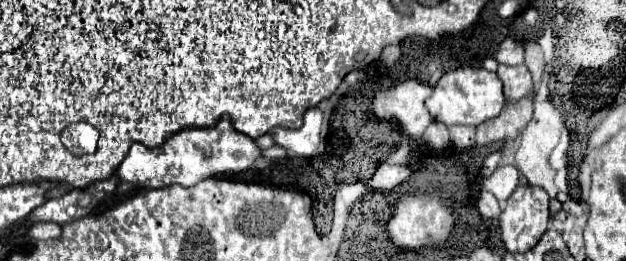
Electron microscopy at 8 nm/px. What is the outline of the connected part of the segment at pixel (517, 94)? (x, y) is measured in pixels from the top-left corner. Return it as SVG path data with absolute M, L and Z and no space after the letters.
M499 65L497 77L503 81L505 97L507 101L519 101L531 91L531 73L527 65L517 65L517 67L507 67Z

